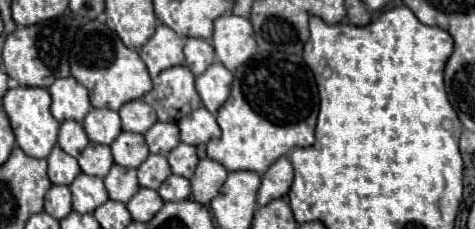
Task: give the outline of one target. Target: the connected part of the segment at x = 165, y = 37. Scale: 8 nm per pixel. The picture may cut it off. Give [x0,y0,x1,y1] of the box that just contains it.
[139,25,183,77]

